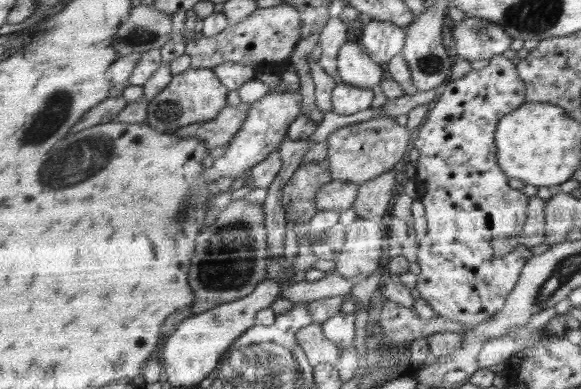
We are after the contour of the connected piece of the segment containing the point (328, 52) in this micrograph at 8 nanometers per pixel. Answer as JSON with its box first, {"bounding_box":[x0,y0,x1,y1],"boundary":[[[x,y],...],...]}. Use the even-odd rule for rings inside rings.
{"bounding_box":[317,17,347,75],"boundary":[[[330,17],[320,32],[317,44],[322,48],[321,64],[328,75],[336,75],[336,57],[347,40],[347,25],[338,18]]]}

